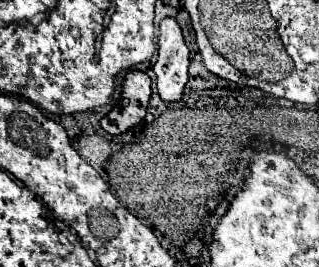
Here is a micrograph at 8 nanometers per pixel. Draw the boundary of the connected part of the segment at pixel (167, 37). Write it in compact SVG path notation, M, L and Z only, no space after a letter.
M165 18L161 22L157 52L159 56L153 66L157 74L157 92L163 102L181 100L189 76L189 48L173 18Z

